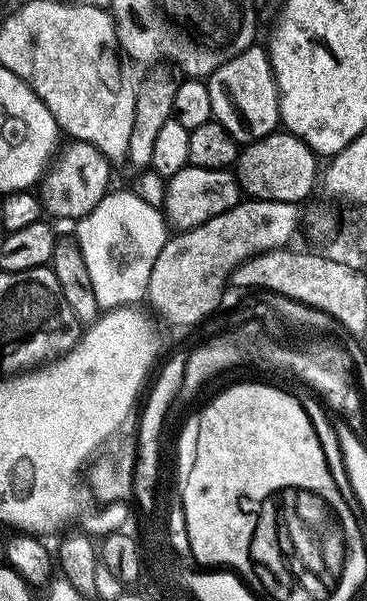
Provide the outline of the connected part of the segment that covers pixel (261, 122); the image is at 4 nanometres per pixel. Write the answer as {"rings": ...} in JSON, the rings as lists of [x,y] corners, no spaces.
{"rings":[[[254,45],[243,49],[231,57],[219,69],[215,69],[207,79],[211,93],[213,119],[231,133],[238,144],[253,143],[264,135],[278,130],[281,114],[277,100],[277,86],[273,80],[273,70],[269,64],[266,48]]]}

